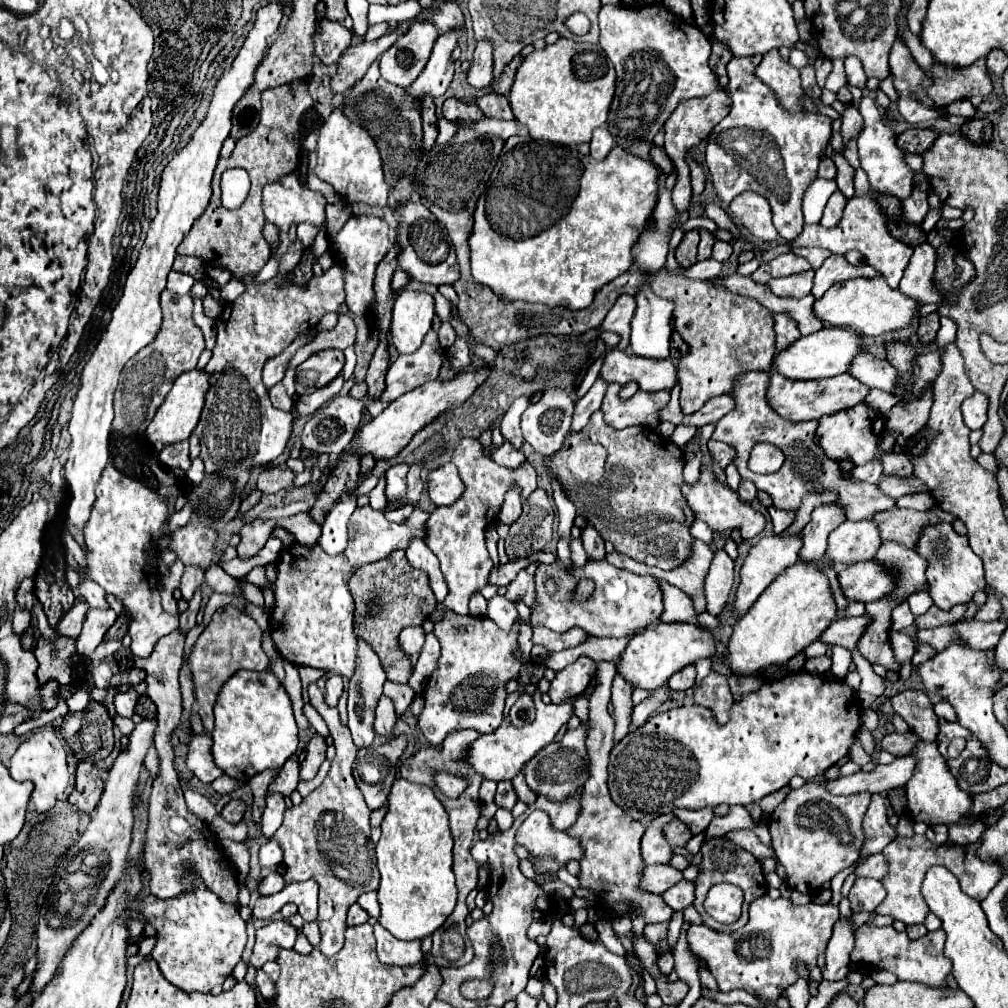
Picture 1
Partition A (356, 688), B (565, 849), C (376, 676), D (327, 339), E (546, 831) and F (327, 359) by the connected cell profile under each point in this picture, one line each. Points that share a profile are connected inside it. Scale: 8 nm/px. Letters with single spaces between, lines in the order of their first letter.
A C
B E
D
F

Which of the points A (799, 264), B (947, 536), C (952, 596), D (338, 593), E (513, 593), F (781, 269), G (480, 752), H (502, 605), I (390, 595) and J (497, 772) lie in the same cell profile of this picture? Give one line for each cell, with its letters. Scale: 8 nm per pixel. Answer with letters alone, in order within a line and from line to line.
A F
B C
D
E
G J
H
I

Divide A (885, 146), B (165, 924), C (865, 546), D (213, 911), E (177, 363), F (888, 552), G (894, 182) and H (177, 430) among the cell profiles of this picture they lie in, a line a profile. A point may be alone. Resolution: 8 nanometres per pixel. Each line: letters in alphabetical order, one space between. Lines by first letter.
A G
B D
C
E
F
H

